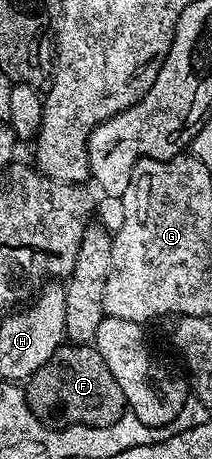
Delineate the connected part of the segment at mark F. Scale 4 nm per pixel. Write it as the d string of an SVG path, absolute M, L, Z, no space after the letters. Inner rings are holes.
M62 345L35 373L24 380L25 400L46 425L111 425L127 414L123 389L115 382L107 361L93 345Z

